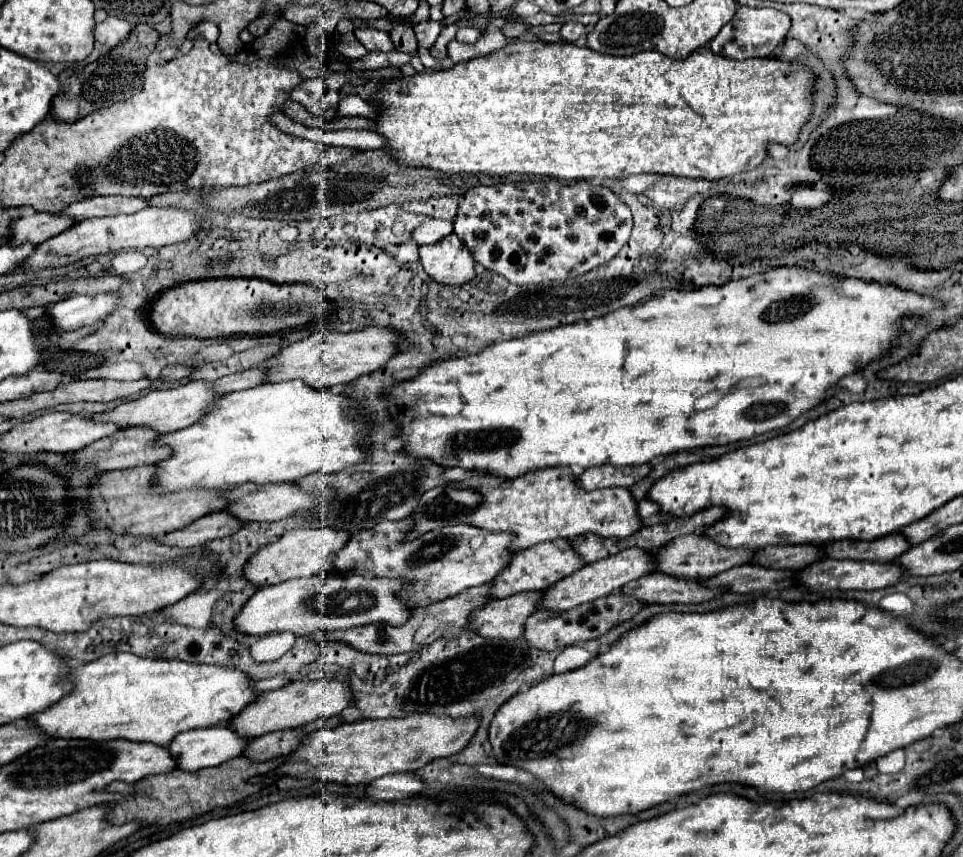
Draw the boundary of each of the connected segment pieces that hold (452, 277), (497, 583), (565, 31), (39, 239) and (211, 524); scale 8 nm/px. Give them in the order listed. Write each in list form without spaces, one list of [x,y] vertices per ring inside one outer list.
[[[455,233],[433,245],[421,245],[419,257],[427,275],[437,283],[463,285],[475,277],[475,259]]]
[[[567,539],[545,541],[545,543],[539,543],[539,545],[531,547],[531,549],[513,553],[511,561],[507,563],[507,569],[503,569],[503,573],[499,573],[499,577],[495,577],[495,581],[491,583],[489,597],[491,599],[503,599],[507,595],[515,595],[515,593],[523,593],[523,591],[547,589],[555,581],[567,577],[569,573],[573,573],[573,571],[577,571],[581,567],[583,567],[583,561],[571,549],[571,545],[569,545]]]
[[[569,21],[569,23],[563,23],[563,27],[559,31],[559,37],[567,43],[575,43],[583,33],[585,33],[585,27],[581,23],[571,23]]]
[[[31,207],[21,209],[19,221],[11,225],[11,243],[23,245],[23,241],[31,241],[31,245],[43,243],[73,225],[69,217],[57,217],[53,213],[41,213]]]
[[[211,513],[193,521],[183,529],[175,529],[167,535],[157,537],[157,541],[169,547],[195,547],[195,545],[205,545],[219,537],[231,535],[239,531],[241,525],[243,525],[241,521],[235,521],[235,517],[227,513]]]

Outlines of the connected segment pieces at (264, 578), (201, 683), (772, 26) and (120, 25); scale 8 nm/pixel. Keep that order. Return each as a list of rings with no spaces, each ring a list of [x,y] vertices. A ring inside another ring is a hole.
[[[295,529],[287,531],[281,539],[271,545],[265,545],[247,561],[243,567],[243,577],[255,587],[267,587],[275,583],[283,583],[287,579],[297,577],[313,577],[319,575],[323,569],[333,571],[333,555],[347,543],[347,533],[335,529]]]
[[[111,653],[91,663],[79,665],[71,669],[71,681],[75,681],[75,693],[67,693],[67,697],[51,705],[51,709],[35,713],[35,717],[27,717],[27,721],[39,721],[39,725],[51,733],[51,739],[113,741],[115,737],[123,737],[127,741],[151,741],[155,745],[167,745],[167,741],[171,741],[171,737],[177,733],[227,723],[233,715],[259,697],[251,689],[253,679],[235,667],[143,659],[133,653]]]
[[[739,7],[735,17],[725,25],[715,39],[709,41],[709,49],[715,55],[723,55],[729,59],[749,59],[749,57],[769,57],[773,49],[785,41],[785,35],[791,27],[791,19],[787,13],[777,9],[755,9],[755,7]]]
[[[107,17],[103,23],[95,25],[93,33],[99,43],[115,47],[131,33],[131,25],[119,17]]]

